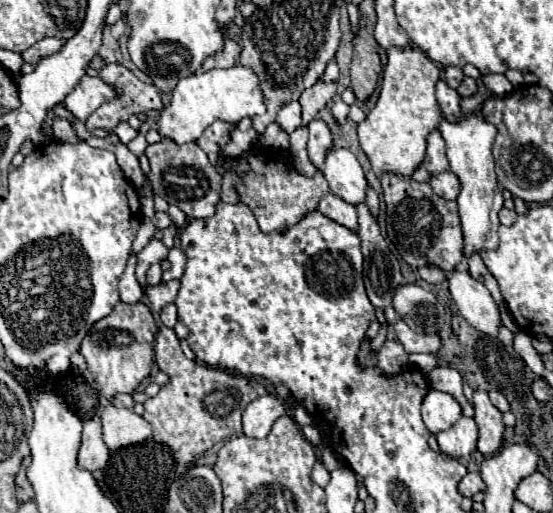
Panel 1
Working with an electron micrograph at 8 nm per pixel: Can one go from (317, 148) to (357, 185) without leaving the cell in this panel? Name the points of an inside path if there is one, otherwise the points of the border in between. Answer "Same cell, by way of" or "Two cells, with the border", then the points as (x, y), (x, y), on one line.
Two cells, with the border (321, 170), (324, 168), (326, 155), (329, 155), (330, 149), (333, 149), (335, 146)

